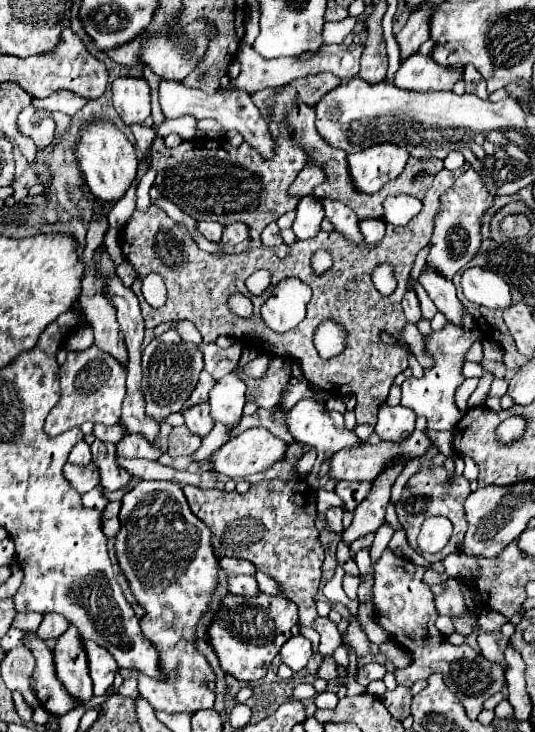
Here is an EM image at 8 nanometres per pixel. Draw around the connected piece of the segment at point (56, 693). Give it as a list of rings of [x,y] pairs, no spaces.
[[[25,632],[25,646],[35,654],[35,672],[31,676],[31,686],[43,704],[43,708],[51,714],[65,714],[73,710],[77,704],[75,700],[63,690],[61,682],[55,676],[55,666],[53,666],[53,654],[51,650],[43,644],[41,638],[29,636]]]

